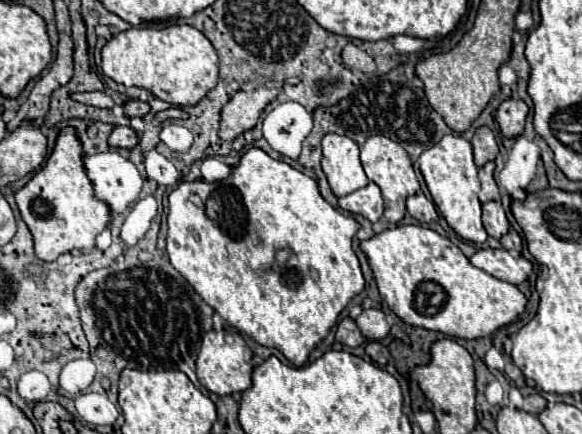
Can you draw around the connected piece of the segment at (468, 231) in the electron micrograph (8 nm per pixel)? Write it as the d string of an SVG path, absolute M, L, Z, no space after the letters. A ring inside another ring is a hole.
M447 134L435 146L431 146L419 156L419 168L433 196L433 202L445 216L447 224L455 230L455 234L475 244L485 242L487 232L481 224L481 202L477 198L479 178L477 178L477 166L473 162L471 142L459 134Z

